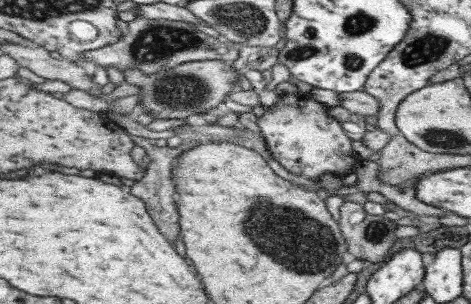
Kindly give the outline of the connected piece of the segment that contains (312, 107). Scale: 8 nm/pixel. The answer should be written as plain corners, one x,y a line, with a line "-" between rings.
308,93
284,94
256,119
270,156
291,174
308,179
327,173
339,177
353,172
359,164
358,155
351,149
354,137
341,129
339,120
328,115
327,106
313,101

